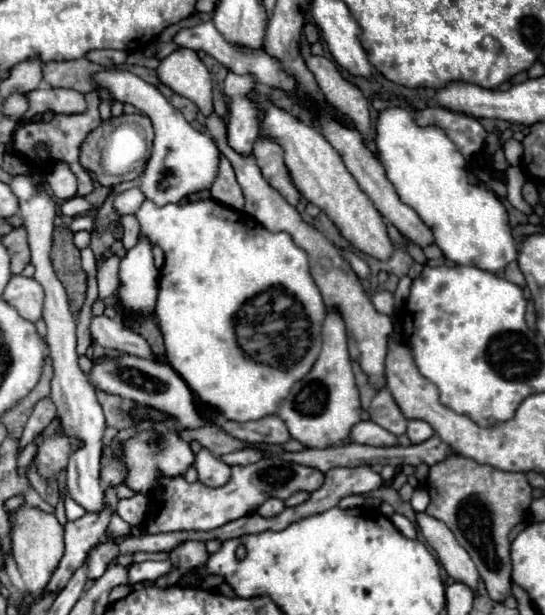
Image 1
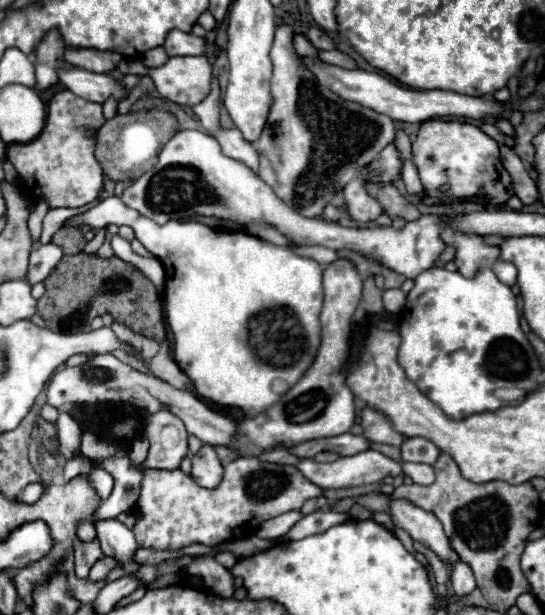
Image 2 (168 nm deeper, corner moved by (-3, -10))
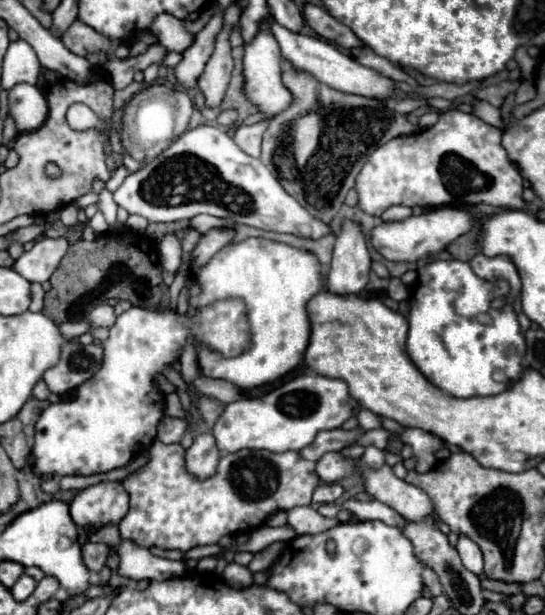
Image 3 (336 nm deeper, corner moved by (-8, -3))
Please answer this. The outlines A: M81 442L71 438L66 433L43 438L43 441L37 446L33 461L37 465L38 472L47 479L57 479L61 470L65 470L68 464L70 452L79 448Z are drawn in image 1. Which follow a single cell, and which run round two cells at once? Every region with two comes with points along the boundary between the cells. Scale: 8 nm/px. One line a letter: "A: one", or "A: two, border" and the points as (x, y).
A: one

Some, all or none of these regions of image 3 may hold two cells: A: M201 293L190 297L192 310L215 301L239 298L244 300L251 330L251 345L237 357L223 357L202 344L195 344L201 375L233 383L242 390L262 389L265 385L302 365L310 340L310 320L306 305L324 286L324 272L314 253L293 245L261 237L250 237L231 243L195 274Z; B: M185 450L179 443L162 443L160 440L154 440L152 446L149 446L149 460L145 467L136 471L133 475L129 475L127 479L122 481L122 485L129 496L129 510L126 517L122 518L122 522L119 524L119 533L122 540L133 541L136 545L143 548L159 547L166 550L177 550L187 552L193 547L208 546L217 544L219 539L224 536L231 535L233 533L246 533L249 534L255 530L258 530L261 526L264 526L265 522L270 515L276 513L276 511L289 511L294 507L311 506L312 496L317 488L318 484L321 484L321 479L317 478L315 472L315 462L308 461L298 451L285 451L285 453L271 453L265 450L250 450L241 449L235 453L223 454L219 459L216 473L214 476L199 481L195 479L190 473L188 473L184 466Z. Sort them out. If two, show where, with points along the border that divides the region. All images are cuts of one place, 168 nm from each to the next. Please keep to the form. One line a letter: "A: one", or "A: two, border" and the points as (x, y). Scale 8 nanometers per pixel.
A: one
B: one

